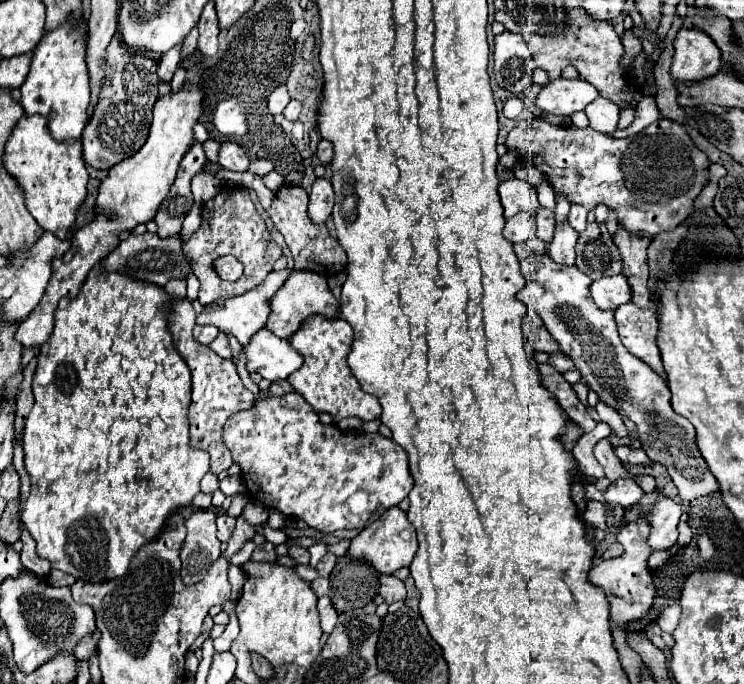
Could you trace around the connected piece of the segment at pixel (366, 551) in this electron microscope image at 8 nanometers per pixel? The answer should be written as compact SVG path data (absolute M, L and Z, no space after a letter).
M392 507L388 511L384 511L384 515L370 523L368 527L364 527L352 541L348 547L348 553L354 559L362 559L366 563L370 563L378 573L394 573L400 567L410 565L412 557L416 555L418 549L418 541L416 541L416 531L410 525L410 521L406 519L406 513L400 511L398 507Z

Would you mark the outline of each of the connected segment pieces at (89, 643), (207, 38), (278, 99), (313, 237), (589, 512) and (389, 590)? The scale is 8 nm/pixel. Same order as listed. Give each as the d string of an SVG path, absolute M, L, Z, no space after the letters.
M94 631L94 635L82 639L82 643L78 643L78 647L76 647L78 659L88 661L96 653L96 649L98 649L98 639L100 639L100 631Z
M210 1L204 11L202 11L202 17L198 21L198 31L200 31L200 37L198 37L198 49L208 55L208 57L214 57L216 51L218 51L218 19L216 19L216 9L214 9L214 1Z
M282 85L282 87L278 87L278 89L268 97L268 111L270 111L272 115L282 113L284 107L288 105L288 101L290 101L290 95L288 95L286 87Z
M282 185L272 201L272 207L268 209L276 229L284 235L286 245L292 251L292 259L294 259L294 269L302 269L302 271L314 271L318 275L324 277L332 277L338 271L342 271L348 265L348 255L342 249L342 245L338 243L338 239L330 237L326 225L318 225L314 221L310 221L308 217L308 193L302 185Z
M588 501L586 503L586 511L584 511L584 521L588 525L598 525L598 527L606 527L606 517L604 517L604 505L600 501Z
M382 575L380 577L380 589L378 593L384 597L384 601L390 605L394 601L400 601L400 599L406 599L406 587L404 583L394 577L394 575Z

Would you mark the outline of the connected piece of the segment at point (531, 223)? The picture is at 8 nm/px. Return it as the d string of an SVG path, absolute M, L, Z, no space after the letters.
M518 213L506 221L504 237L512 243L524 243L536 235L536 217L530 213Z

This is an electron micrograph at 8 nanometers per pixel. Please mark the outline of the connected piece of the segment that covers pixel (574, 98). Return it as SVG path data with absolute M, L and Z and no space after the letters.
M552 79L540 87L536 105L544 113L552 115L574 115L584 111L598 97L598 91L584 79Z

